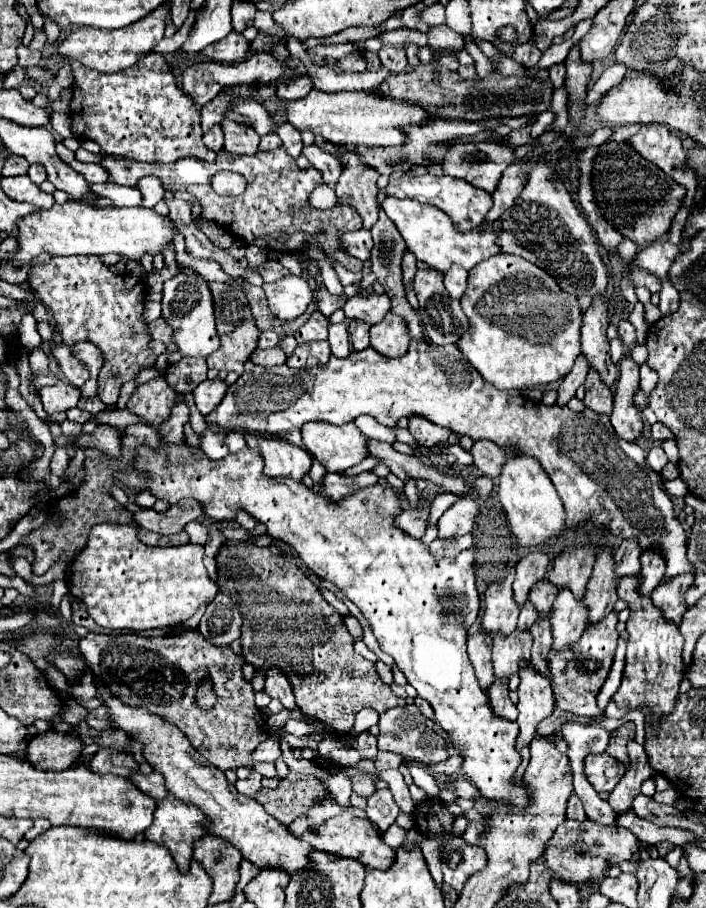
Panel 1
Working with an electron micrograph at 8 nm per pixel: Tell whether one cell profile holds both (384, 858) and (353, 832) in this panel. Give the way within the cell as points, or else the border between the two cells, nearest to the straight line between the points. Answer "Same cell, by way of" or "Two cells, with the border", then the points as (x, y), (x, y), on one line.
Same cell, by way of (368, 851)

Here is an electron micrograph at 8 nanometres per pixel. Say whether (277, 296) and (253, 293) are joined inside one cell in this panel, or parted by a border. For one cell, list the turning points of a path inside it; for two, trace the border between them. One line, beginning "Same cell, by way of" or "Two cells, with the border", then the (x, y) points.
Two cells, with the border (262, 286), (268, 300), (270, 313), (273, 313), (274, 317), (282, 321), (295, 321), (308, 310), (311, 302), (313, 302)

